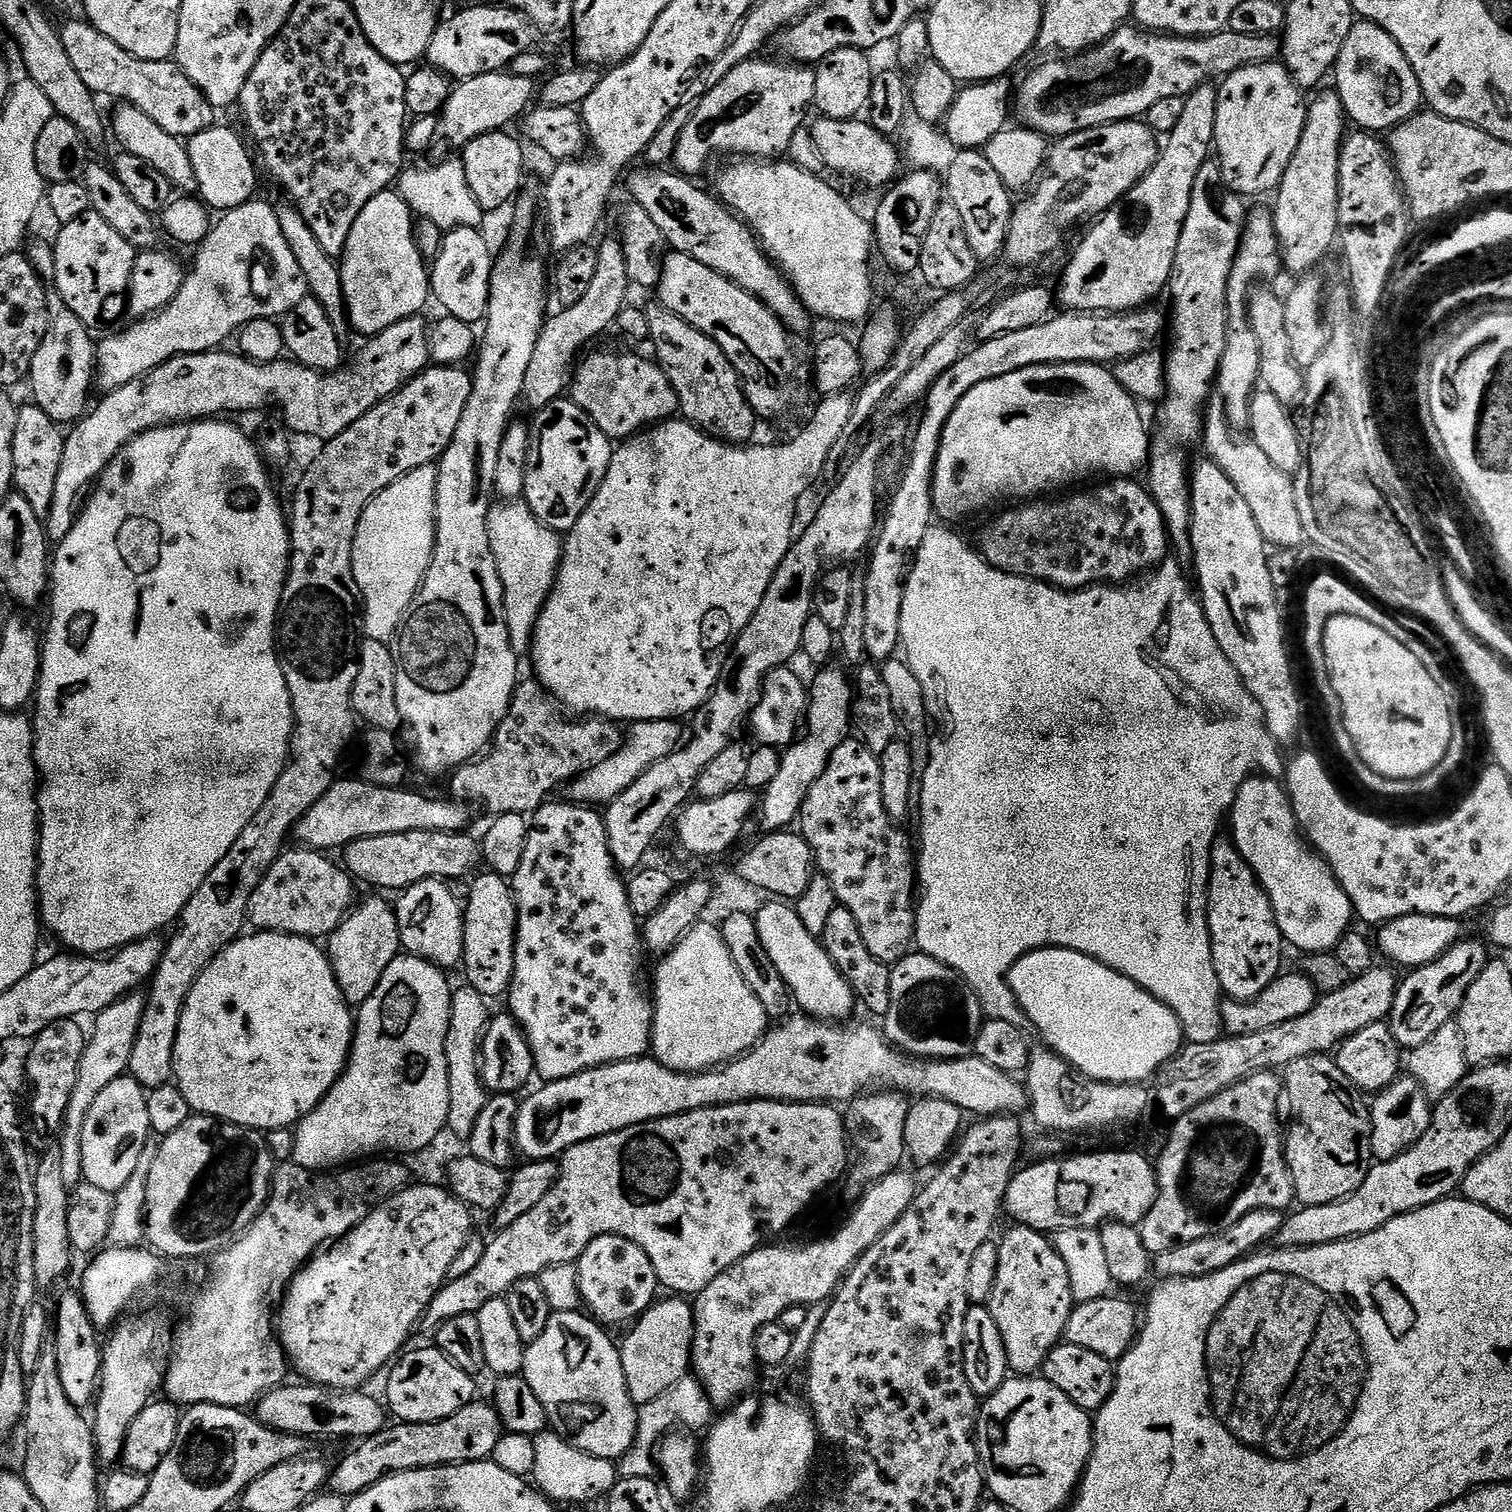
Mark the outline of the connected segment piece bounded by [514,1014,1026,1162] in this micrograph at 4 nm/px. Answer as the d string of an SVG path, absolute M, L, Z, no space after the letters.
M792 1014L787 1017L776 1029L765 1031L761 1041L755 1048L744 1053L743 1056L728 1061L723 1066L717 1066L711 1070L703 1072L675 1072L670 1070L665 1064L658 1063L651 1055L645 1054L639 1056L636 1060L623 1060L622 1062L614 1062L613 1064L603 1064L597 1068L586 1070L582 1074L574 1074L570 1078L562 1078L561 1080L550 1080L541 1083L537 1092L532 1092L528 1097L520 1100L520 1109L516 1115L516 1138L514 1148L517 1153L524 1155L525 1161L534 1160L556 1160L563 1156L566 1150L570 1150L570 1146L586 1142L590 1138L602 1138L606 1134L614 1134L618 1130L626 1130L630 1126L638 1126L644 1124L648 1120L661 1120L667 1116L677 1116L683 1112L693 1112L699 1108L715 1108L717 1104L734 1104L742 1100L787 1100L789 1102L840 1102L836 1100L844 1100L843 1102L851 1102L861 1095L865 1090L894 1089L902 1094L907 1094L912 1098L942 1098L946 1102L954 1102L954 1106L958 1106L960 1111L965 1114L971 1114L973 1117L983 1118L985 1116L998 1116L1001 1114L1020 1114L1026 1108L1026 1088L1023 1083L1020 1084L1015 1075L1003 1072L1002 1070L994 1070L994 1066L990 1066L990 1062L982 1062L974 1054L964 1056L961 1060L929 1060L921 1061L915 1057L905 1056L900 1050L889 1044L884 1038L884 1033L879 1027L871 1028L868 1024L852 1024L853 1022L825 1022L815 1019L811 1016L803 1014Z

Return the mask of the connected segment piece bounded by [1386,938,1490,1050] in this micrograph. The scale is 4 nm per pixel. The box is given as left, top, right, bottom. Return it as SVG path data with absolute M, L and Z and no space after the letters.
M1460 939L1457 944L1447 948L1433 964L1411 969L1405 975L1408 977L1399 981L1386 1023L1401 1049L1411 1050L1422 1046L1422 1042L1426 1042L1426 1038L1434 1038L1442 1026L1453 1023L1466 990L1470 990L1474 978L1482 974L1484 965L1490 959L1490 953L1484 949L1485 941L1481 940Z

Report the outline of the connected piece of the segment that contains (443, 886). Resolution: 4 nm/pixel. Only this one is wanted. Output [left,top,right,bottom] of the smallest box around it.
[394,880,464,970]

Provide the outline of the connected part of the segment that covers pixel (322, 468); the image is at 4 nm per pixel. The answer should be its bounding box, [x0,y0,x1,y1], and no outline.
[128,367,472,1090]

